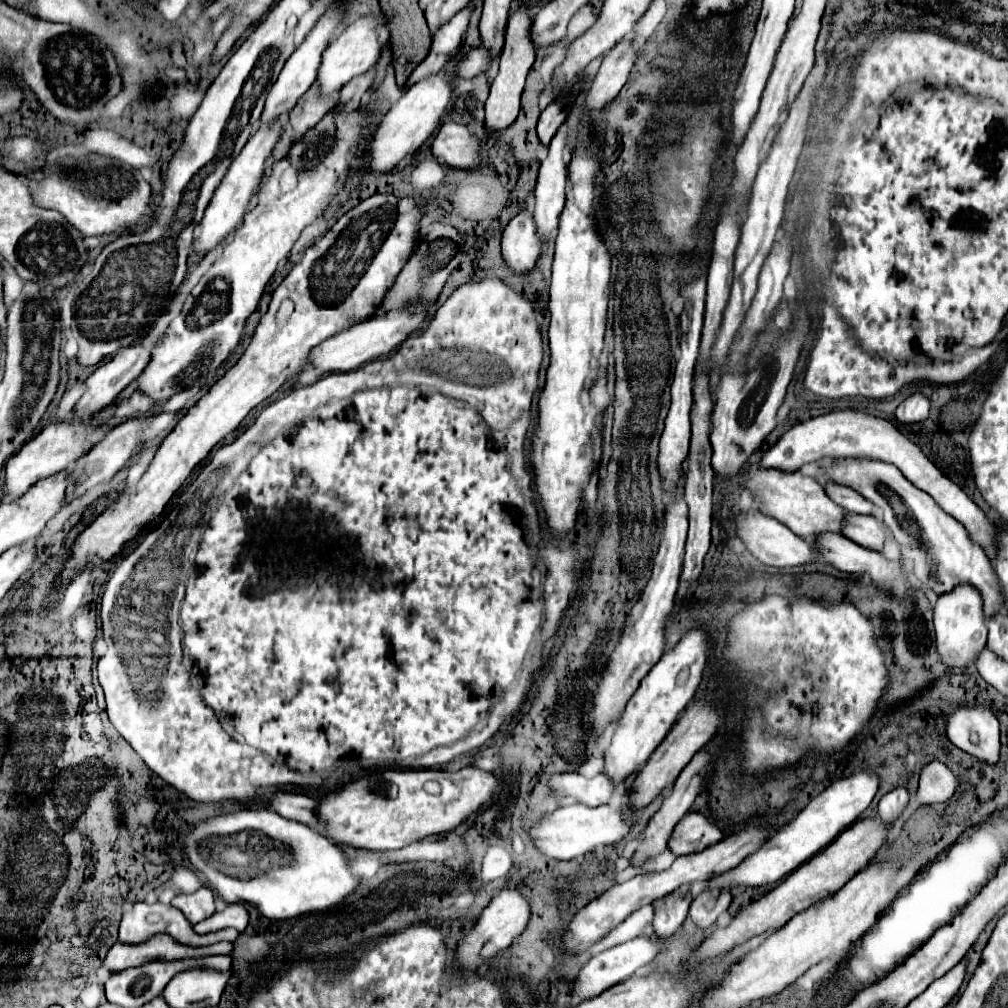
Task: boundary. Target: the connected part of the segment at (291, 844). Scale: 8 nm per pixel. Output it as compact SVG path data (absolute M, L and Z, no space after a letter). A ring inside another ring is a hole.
M275 792L271 796L269 804L275 812L267 810L267 808L239 810L239 812L215 816L209 820L201 820L199 824L195 824L183 842L183 850L189 858L189 862L209 880L209 884L219 892L219 896L225 902L231 902L231 904L233 902L249 902L267 918L277 918L277 920L295 918L295 916L301 916L301 914L313 912L313 910L327 910L331 906L341 904L345 900L345 896L357 888L359 880L355 874L349 872L349 866L347 866L349 860L341 852L341 848L337 844L329 842L321 832L313 830L313 826L317 826L317 816L315 816L317 800L309 798L305 794ZM241 830L263 830L263 834L267 834L269 838L285 844L285 848L291 854L291 860L283 866L263 872L257 878L239 880L239 878L231 878L231 876L225 876L223 872L215 870L197 852L198 841L216 835L224 837L237 834Z

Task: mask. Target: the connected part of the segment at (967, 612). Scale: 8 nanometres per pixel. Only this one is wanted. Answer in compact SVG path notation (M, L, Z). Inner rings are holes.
M961 584L957 586L957 590L939 596L935 604L935 634L937 634L937 652L945 666L951 668L975 666L979 652L987 644L987 626L981 596L977 594L977 590L973 590L973 586Z

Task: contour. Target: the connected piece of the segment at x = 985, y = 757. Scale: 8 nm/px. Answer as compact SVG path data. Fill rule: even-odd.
M975 706L975 708L957 708L953 714L947 716L947 738L961 748L963 752L971 754L975 760L981 760L985 764L995 766L999 762L999 722L995 714L987 708Z

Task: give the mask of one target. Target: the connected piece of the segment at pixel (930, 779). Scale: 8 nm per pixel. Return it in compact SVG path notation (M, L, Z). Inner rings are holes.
M931 762L921 770L919 790L917 790L917 806L947 802L957 788L955 774L941 762Z

